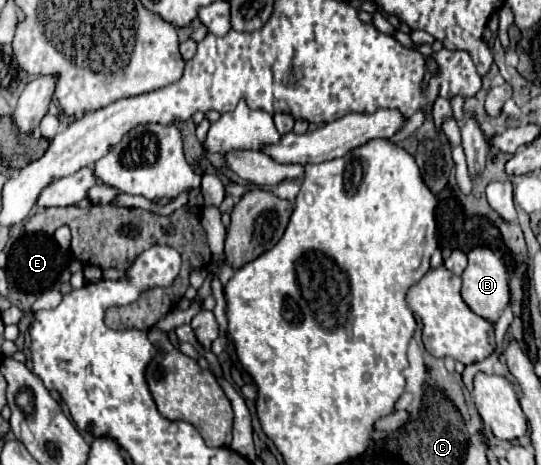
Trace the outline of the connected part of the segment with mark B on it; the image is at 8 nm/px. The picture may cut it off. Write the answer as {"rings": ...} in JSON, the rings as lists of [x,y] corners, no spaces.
{"rings":[[[474,248],[468,252],[468,266],[462,274],[462,298],[468,304],[468,308],[482,316],[484,320],[496,324],[500,318],[500,312],[510,300],[508,294],[508,272],[504,268],[504,262],[488,248]]]}

